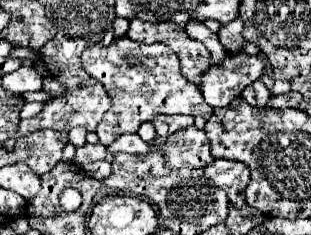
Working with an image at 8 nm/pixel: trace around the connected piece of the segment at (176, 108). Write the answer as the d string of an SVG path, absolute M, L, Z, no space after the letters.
M126 35L116 37L110 45L88 45L80 57L80 65L88 75L92 75L96 81L100 81L108 97L112 99L112 107L98 123L98 137L104 147L114 143L124 133L136 133L138 127L146 121L152 121L156 115L202 115L210 117L212 107L204 101L200 89L186 81L180 73L180 61L172 49L168 49L164 43L144 45L134 43Z

